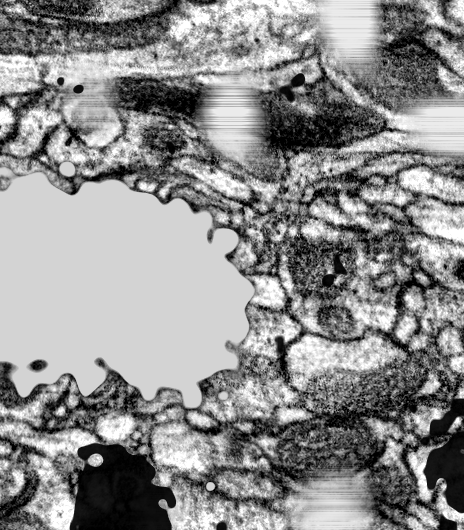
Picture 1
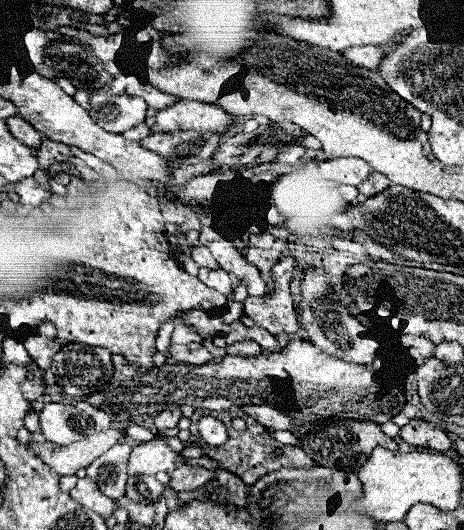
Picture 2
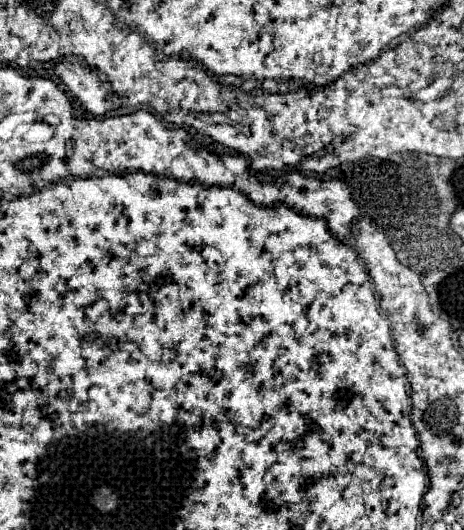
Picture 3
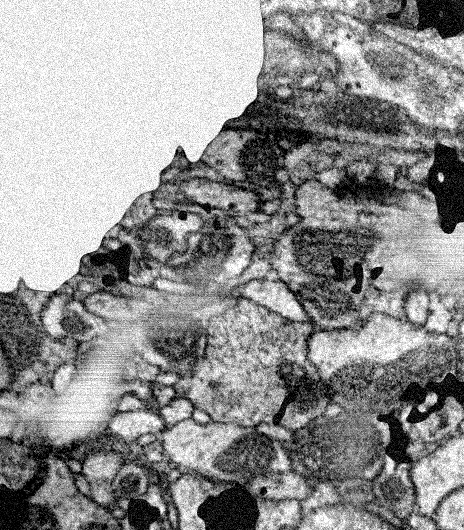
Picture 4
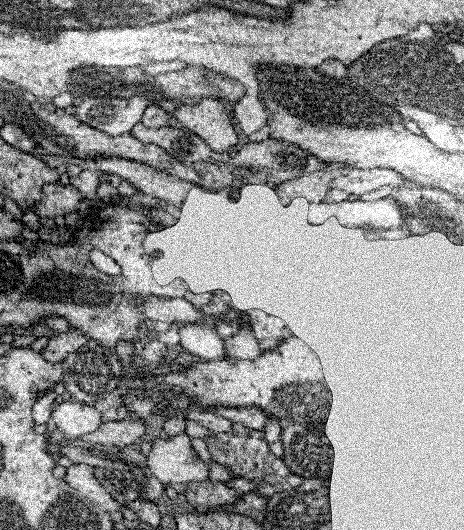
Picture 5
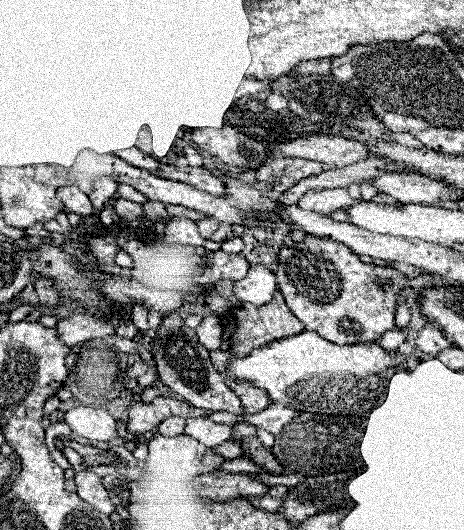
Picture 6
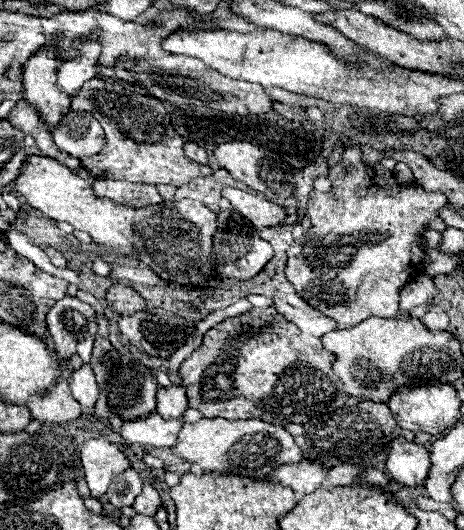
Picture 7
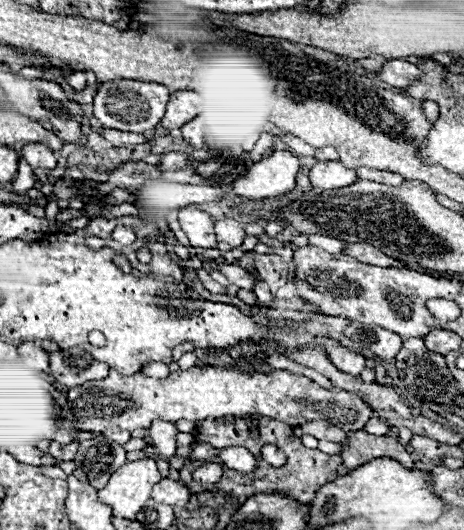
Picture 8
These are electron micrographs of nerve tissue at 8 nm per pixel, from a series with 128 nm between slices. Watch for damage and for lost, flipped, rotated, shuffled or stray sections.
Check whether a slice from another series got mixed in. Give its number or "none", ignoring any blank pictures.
3

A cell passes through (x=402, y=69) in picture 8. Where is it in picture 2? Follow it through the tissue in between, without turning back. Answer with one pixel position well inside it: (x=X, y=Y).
(x=366, y=57)

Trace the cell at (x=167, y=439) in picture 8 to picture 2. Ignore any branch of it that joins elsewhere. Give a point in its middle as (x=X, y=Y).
(x=167, y=420)

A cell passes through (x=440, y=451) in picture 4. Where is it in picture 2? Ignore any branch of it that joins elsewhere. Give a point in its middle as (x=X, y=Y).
(x=391, y=484)

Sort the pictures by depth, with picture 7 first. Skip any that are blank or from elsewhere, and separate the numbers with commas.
7, 4, 1, 6, 5, 2, 8

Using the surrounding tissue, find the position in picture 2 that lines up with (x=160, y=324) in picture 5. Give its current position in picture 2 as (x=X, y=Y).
(x=169, y=323)

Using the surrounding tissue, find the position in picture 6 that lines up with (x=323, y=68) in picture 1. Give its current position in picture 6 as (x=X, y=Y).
(x=322, y=70)

